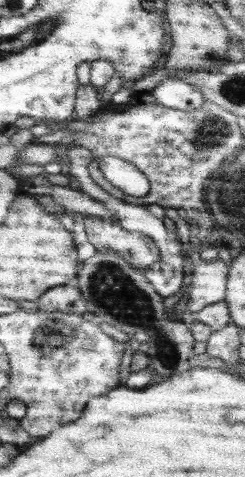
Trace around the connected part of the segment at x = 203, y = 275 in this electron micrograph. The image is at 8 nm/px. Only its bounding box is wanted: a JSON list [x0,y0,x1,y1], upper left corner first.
[186,259,228,312]

